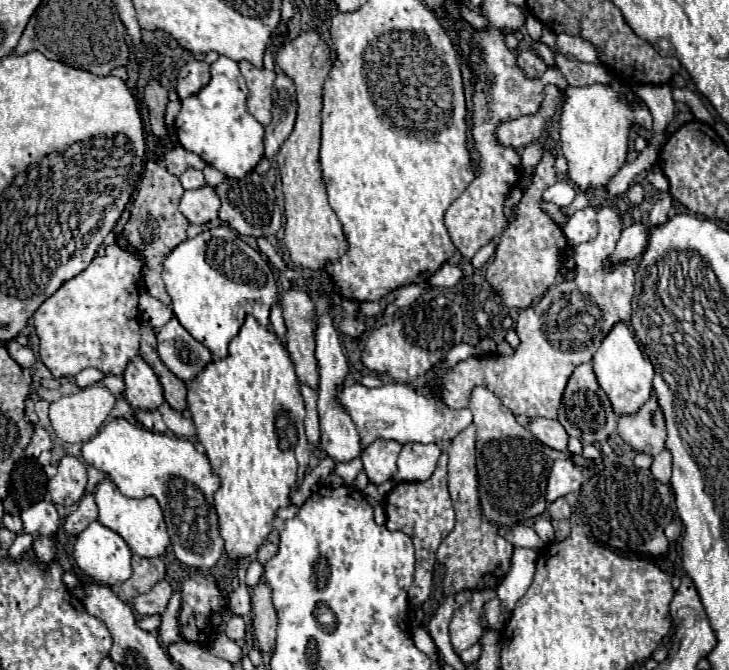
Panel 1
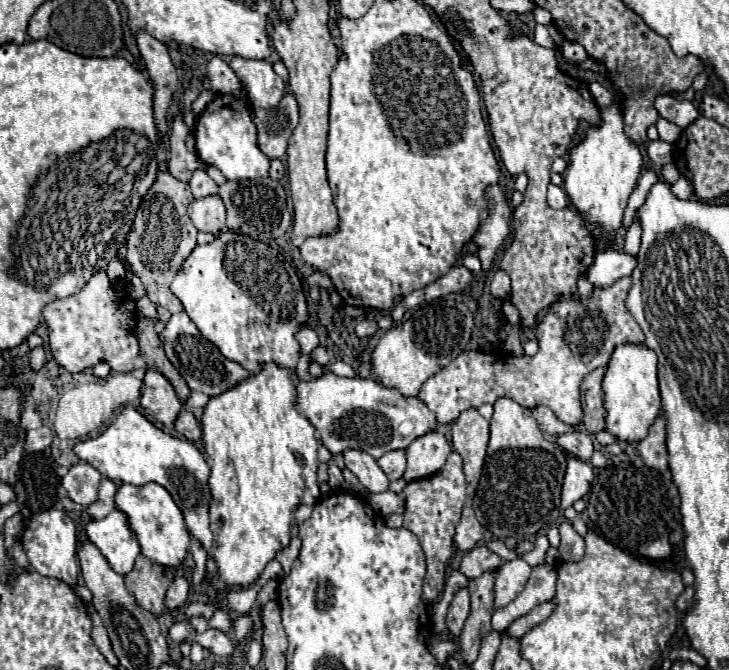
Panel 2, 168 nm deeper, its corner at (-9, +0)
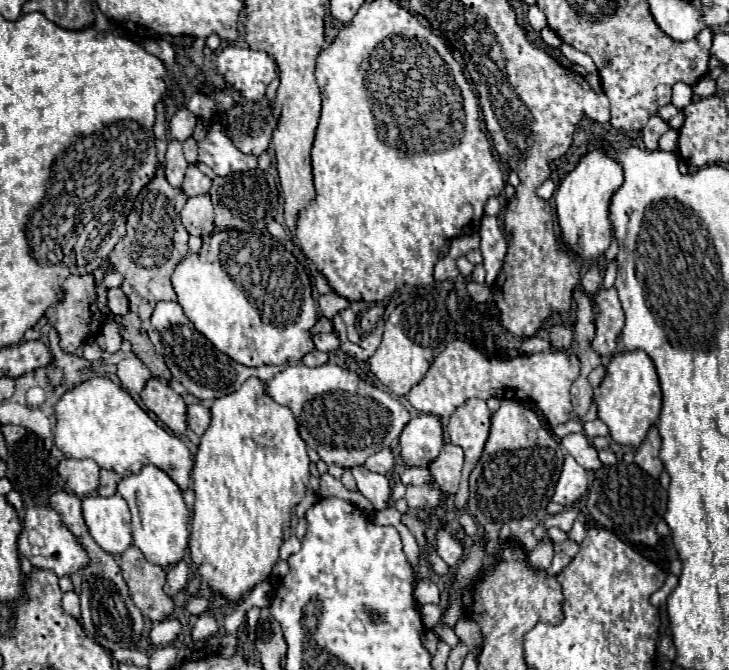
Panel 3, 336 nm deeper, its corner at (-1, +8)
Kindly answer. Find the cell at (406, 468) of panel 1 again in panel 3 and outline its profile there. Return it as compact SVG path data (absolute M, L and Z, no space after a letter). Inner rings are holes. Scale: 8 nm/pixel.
M434 414L414 416L400 436L400 456L406 466L426 468L444 446L442 424Z

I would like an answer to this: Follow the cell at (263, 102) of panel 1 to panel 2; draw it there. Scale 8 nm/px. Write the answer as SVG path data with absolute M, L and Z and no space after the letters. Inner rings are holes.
M234 56L230 68L248 90L248 100L252 108L274 108L284 96L286 86L282 78L272 70L272 62L246 60L242 56Z

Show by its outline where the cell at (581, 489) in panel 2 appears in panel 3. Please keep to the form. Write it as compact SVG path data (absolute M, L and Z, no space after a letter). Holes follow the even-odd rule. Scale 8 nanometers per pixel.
M566 456L552 500L562 506L572 506L572 502L578 500L582 494L586 494L586 490L588 490L588 472L572 456Z

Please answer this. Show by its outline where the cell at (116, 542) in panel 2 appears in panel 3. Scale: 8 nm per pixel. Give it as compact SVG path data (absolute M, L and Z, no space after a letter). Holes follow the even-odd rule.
M114 494L110 498L102 498L102 496L86 496L82 498L82 514L86 520L86 526L92 534L92 538L96 540L96 544L112 554L112 556L120 556L130 544L132 544L132 524L130 524L130 510L126 500L120 494Z

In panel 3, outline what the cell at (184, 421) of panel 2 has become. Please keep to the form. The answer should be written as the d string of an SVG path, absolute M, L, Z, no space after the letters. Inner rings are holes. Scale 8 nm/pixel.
M190 404L186 416L188 416L188 430L194 432L196 436L202 436L204 430L210 426L210 410L204 408L202 404Z

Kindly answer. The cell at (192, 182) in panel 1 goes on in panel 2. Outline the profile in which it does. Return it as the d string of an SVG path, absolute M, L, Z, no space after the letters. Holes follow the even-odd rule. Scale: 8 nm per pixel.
M196 170L188 184L190 184L190 188L192 188L194 198L204 198L204 196L218 194L218 184L216 184L204 170Z

